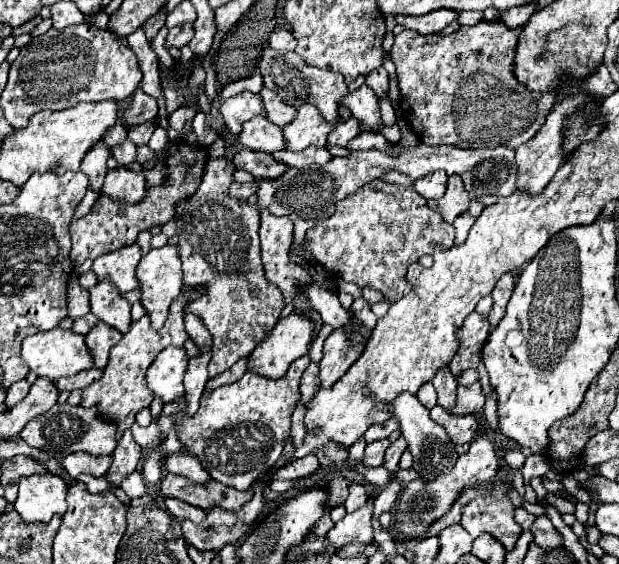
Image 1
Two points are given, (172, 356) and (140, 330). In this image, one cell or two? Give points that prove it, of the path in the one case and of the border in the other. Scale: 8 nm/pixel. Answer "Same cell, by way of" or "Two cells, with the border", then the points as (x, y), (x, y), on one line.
Two cells, with the border (154, 396), (147, 387), (145, 379), (147, 369), (155, 360), (156, 354), (159, 354), (163, 349), (170, 346), (183, 346)

